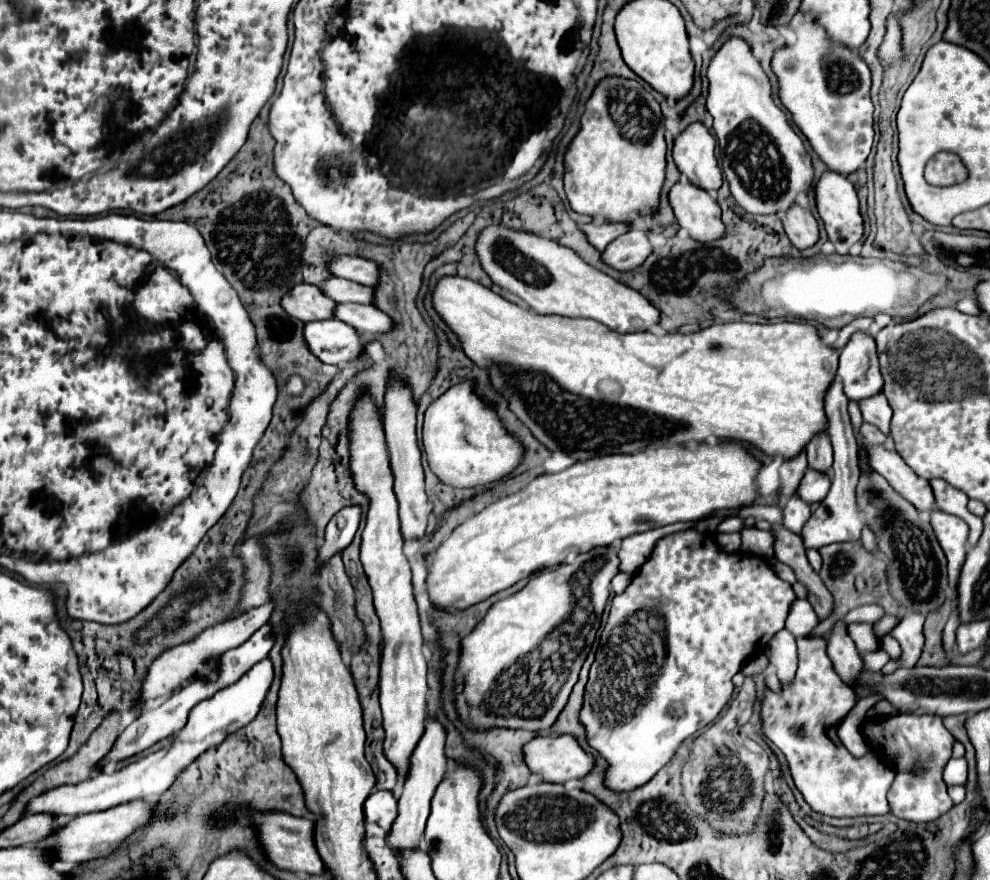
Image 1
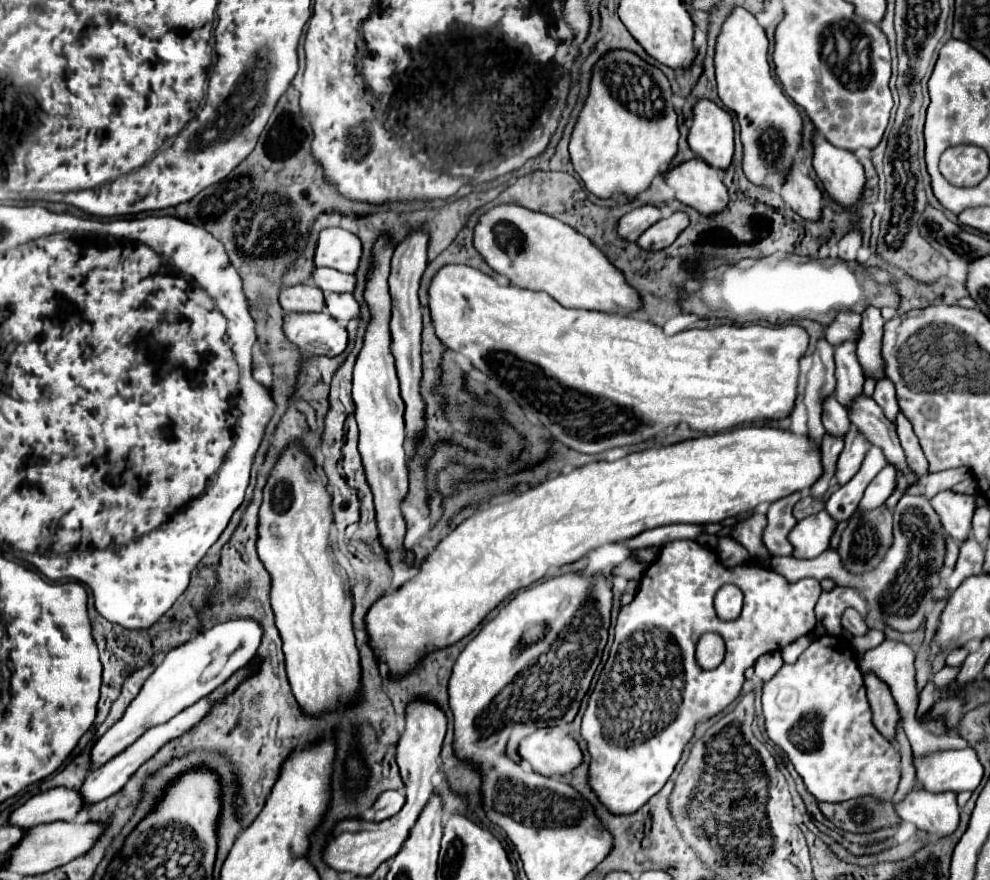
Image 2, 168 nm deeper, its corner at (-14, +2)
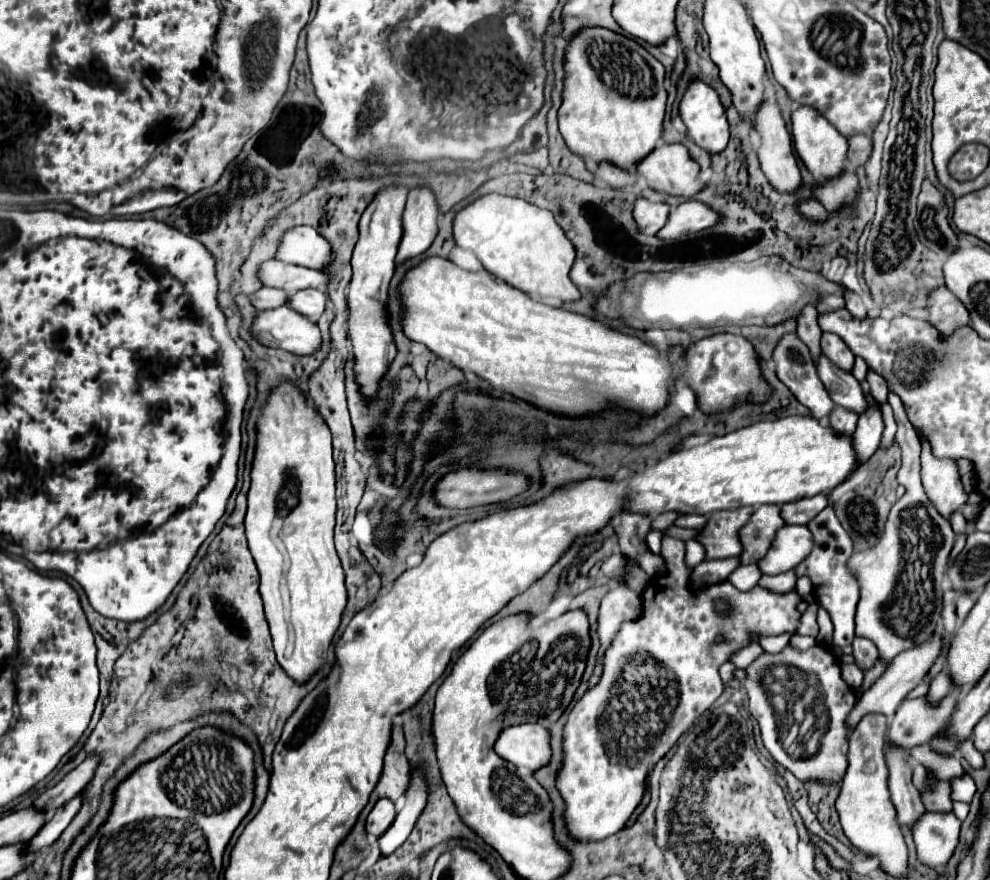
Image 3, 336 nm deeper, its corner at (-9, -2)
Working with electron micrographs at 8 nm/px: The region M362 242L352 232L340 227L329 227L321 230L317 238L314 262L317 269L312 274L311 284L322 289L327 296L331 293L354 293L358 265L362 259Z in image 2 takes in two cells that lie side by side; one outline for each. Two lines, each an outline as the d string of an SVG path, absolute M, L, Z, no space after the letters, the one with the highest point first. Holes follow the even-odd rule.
M329 227L319 233L314 262L317 267L355 274L362 259L362 248L362 242L352 232L340 227Z
M317 267L312 274L311 284L322 289L327 296L331 293L354 293L356 275L346 274L327 267Z

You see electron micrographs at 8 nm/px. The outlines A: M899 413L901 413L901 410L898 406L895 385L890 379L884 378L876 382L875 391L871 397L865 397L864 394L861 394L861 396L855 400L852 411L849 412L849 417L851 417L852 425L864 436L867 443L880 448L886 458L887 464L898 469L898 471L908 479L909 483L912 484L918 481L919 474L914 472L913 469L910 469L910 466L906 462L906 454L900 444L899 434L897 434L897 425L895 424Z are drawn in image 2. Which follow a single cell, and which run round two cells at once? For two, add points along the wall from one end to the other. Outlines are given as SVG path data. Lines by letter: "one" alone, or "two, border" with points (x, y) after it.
A: two, border (871, 396), (881, 408), (883, 414), (894, 422)

